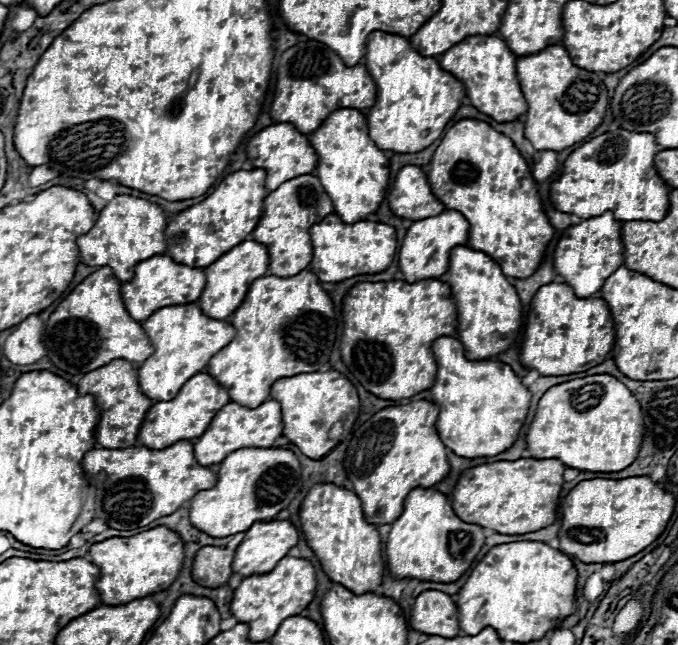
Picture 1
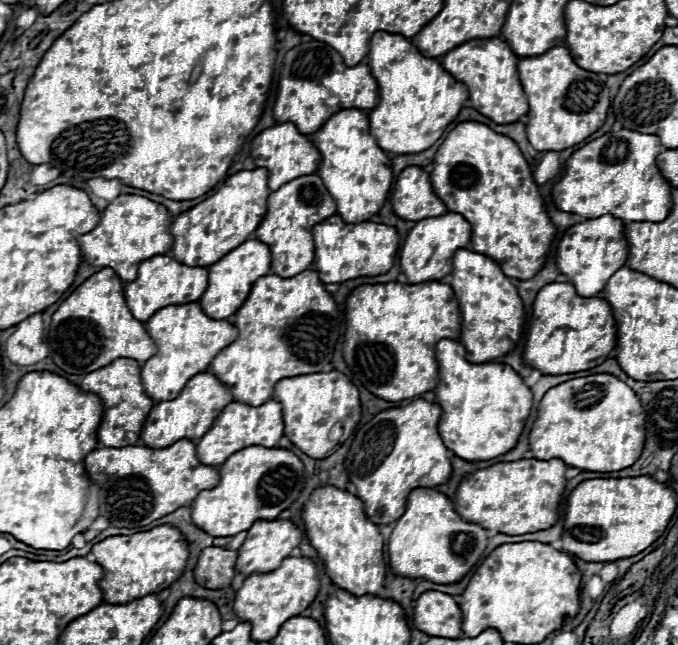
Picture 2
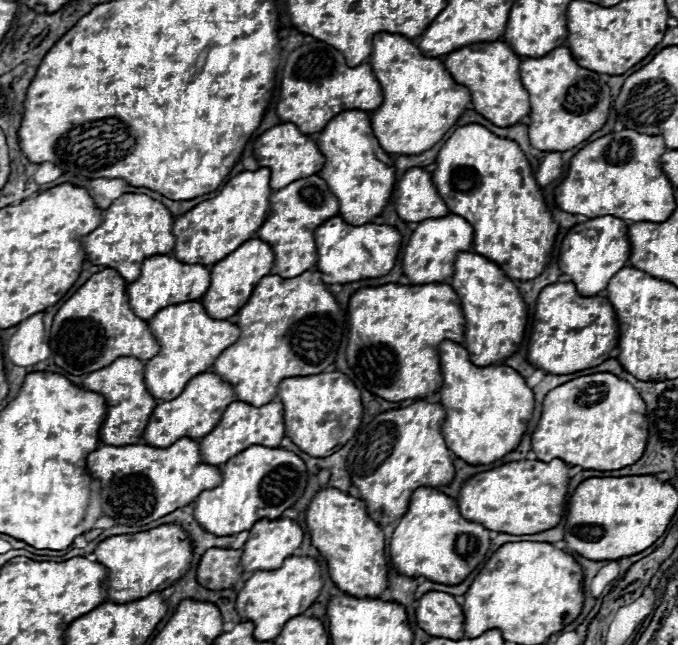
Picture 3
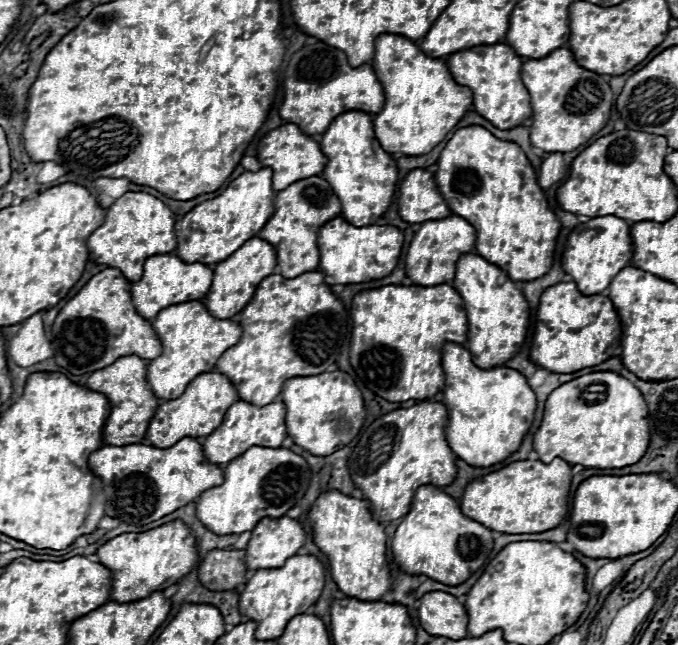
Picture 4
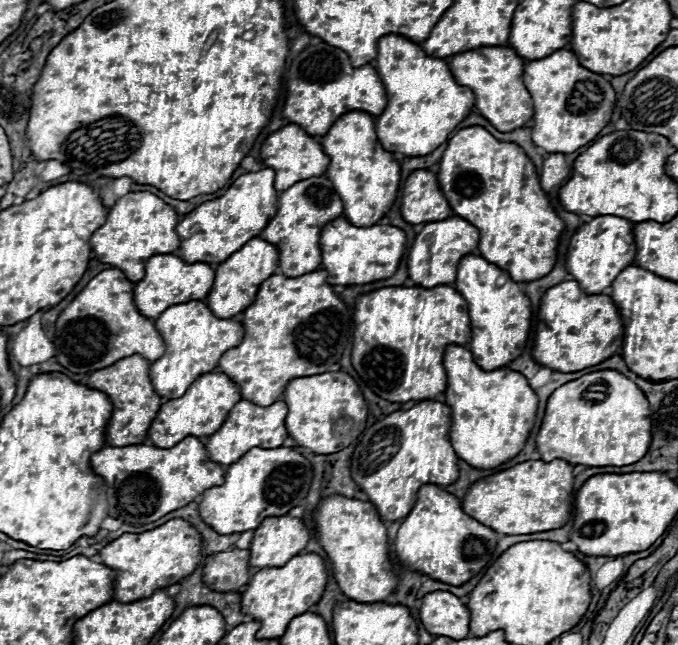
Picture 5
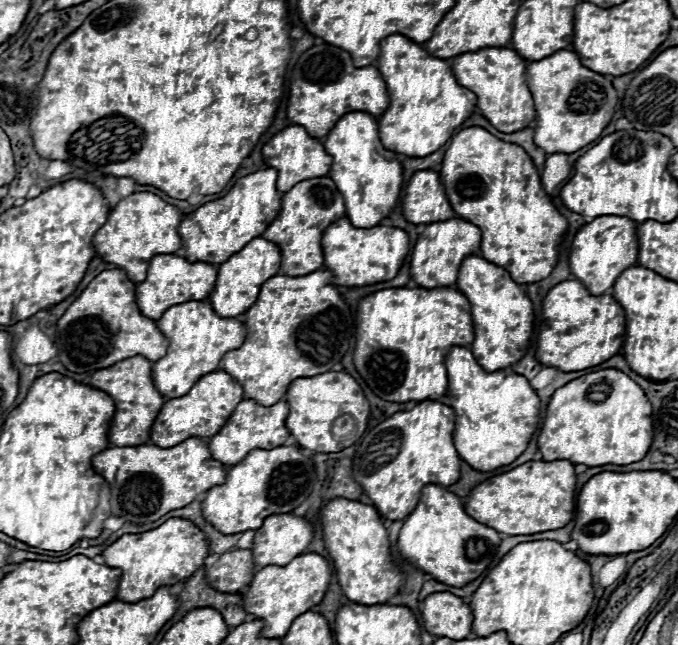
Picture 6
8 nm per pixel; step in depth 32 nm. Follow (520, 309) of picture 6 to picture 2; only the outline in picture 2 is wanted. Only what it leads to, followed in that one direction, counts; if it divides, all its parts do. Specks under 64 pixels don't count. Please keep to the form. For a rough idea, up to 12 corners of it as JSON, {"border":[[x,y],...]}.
{"border":[[458,250],[446,282],[470,362],[516,348],[524,304],[494,260]]}

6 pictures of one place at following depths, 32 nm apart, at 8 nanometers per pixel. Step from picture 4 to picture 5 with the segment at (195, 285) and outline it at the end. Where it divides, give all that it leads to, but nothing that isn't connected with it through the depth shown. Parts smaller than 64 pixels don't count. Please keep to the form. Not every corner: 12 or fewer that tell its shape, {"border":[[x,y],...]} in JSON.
{"border":[[174,254],[148,260],[134,284],[142,316],[204,300],[214,268]]}

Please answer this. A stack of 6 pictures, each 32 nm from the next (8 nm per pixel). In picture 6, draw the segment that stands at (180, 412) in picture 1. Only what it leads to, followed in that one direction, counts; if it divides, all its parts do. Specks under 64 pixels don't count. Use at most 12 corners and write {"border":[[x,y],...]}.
{"border":[[222,370],[164,404],[152,444],[214,436],[244,390]]}

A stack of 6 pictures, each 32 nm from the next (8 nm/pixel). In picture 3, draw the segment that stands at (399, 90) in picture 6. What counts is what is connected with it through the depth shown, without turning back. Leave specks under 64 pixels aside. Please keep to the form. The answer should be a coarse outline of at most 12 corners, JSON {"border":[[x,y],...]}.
{"border":[[380,32],[370,66],[386,152],[422,154],[472,96],[442,60]]}

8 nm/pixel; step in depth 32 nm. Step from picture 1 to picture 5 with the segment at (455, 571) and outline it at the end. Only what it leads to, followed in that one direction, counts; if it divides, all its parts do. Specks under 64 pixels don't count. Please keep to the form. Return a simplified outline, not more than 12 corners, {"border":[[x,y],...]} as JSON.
{"border":[[422,486],[394,550],[410,570],[462,586],[498,534],[454,494]]}

